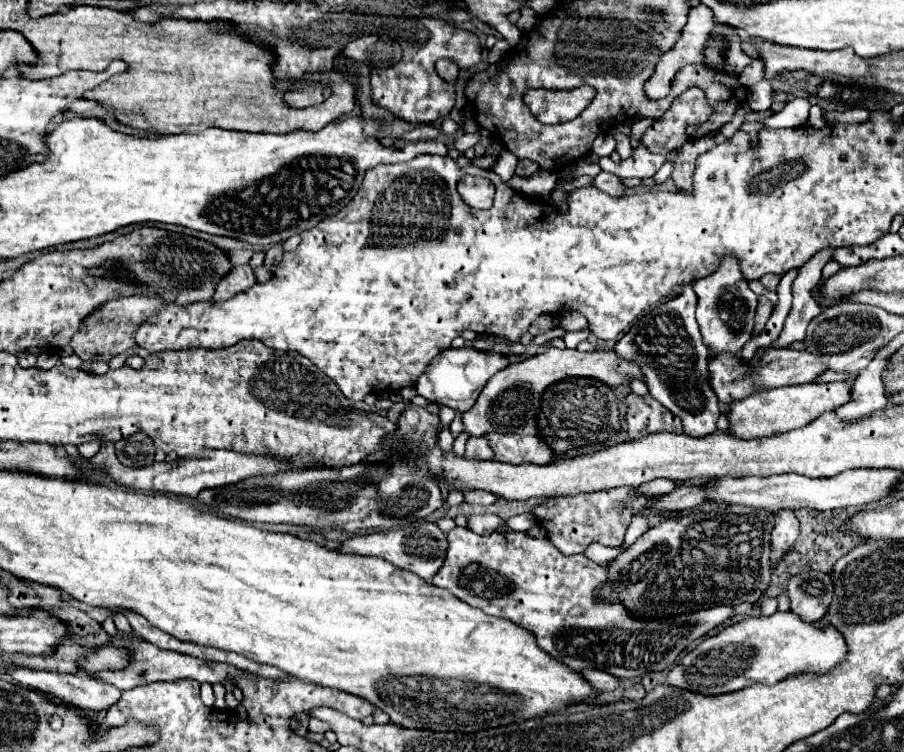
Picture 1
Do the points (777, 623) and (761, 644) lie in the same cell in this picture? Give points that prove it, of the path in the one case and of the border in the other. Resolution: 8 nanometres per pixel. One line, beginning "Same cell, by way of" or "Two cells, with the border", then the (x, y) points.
Same cell, by way of (765, 633)

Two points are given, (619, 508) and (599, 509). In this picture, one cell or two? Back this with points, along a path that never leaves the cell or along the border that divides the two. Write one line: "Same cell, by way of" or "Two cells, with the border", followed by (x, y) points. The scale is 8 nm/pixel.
Same cell, by way of (610, 504)

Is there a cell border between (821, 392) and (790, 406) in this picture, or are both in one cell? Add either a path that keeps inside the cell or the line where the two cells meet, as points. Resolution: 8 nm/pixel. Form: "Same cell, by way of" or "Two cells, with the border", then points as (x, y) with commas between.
Same cell, by way of (805, 398)

